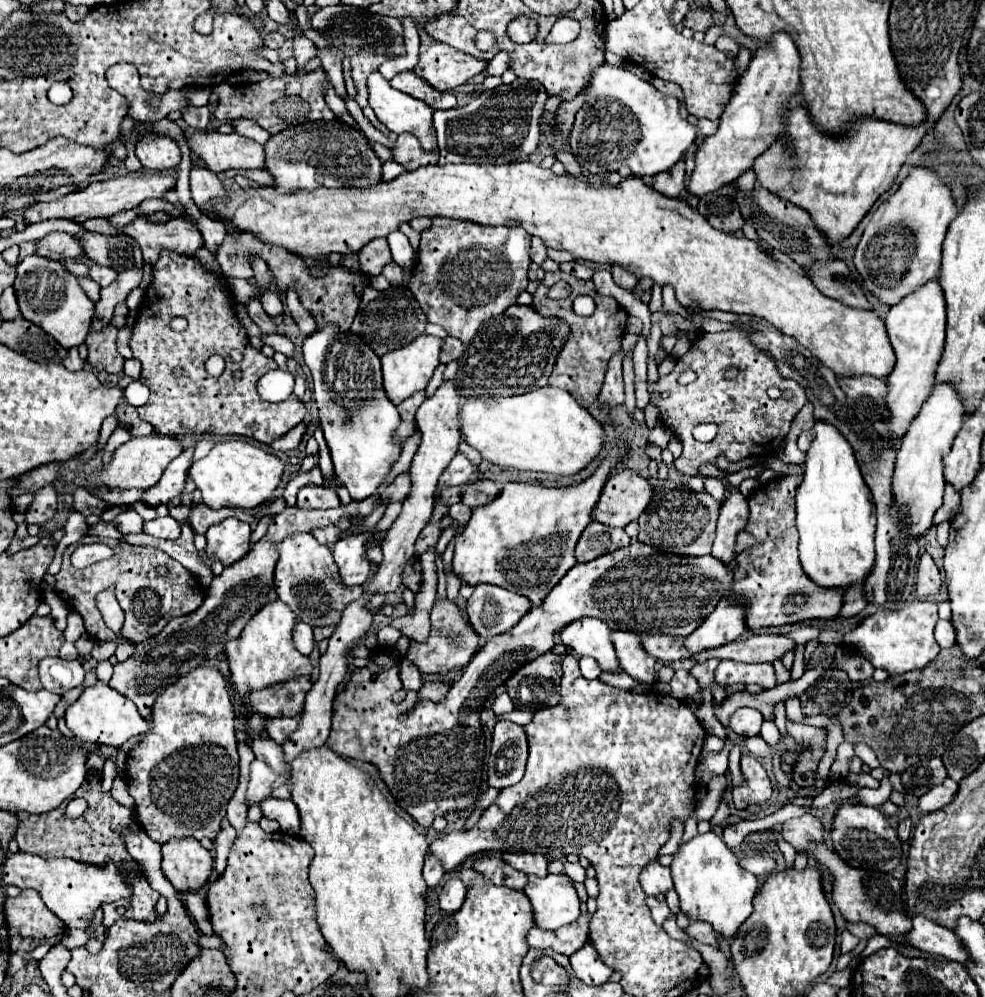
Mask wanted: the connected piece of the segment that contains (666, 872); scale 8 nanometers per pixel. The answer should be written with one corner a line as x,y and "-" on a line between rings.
657,860
647,864
647,868
643,868
641,876
641,886
645,890
647,896
659,896
659,894
667,894
673,888
673,878
671,878
671,868
661,866

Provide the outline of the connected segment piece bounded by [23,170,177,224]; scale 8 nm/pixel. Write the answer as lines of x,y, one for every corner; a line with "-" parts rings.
149,170
129,172
125,176
117,176
111,180
91,182
87,188
67,194
55,202
37,202
37,204
25,208
23,216
25,216
27,224
49,220
49,218
69,218
69,220
75,220
81,224
87,218
99,218
99,216
109,218
121,210
135,208
145,198
163,198
167,192
175,190
175,184
177,184
177,176
173,172
149,172

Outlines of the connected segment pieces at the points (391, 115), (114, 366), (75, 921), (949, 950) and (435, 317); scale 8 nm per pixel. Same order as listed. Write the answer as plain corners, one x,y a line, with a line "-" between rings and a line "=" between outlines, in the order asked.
379,70
371,72
367,76
367,90
369,90
369,106
375,110
375,116
395,134
401,132
413,132
415,136
419,136
423,150
431,150
435,146
435,138
431,136
431,118
433,118
433,110
431,106
427,106
425,102
419,102
417,98
411,98
409,94
403,94
399,90
395,90
389,80
385,80
381,76
=
113,324
105,326
103,330
95,332
93,328
87,334
87,348
89,348
89,356
87,362
95,368
95,370
105,370
109,374
121,374
123,372
123,364
125,358
117,352
117,332
119,328
115,328
=
18,851
9,856
3,864
3,880
7,885
23,889
34,889
39,892
45,905
63,920
67,928
87,928
93,912
103,902
113,902
119,898
131,896
131,890
123,882
115,864
105,868
89,866
71,858
41,858
27,852
=
921,914
913,916
913,926
906,934
906,938
911,946
915,946
921,952
939,954
939,956
945,956
945,958
961,962
961,964
965,964
965,960
967,960
967,950
963,950
961,942
955,938
955,934
949,928
945,928
=
433,218
433,226
421,232
421,246
417,252
417,264
411,274
409,290
415,294
429,322
443,326
449,336
467,342
475,338
481,324
503,314
527,288
527,270
531,264
529,246
531,236
521,226
479,226
473,222

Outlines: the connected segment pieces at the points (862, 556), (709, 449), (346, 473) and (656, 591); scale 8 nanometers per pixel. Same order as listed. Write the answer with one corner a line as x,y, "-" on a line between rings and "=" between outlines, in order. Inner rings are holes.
817,420
813,424
813,440
805,456
805,472
803,482
797,488
797,530
801,536
799,542
799,560
805,574
815,580
819,586
839,586
847,588
853,582
861,582
873,568
875,548
873,548
873,534
875,534
875,508
871,502
871,492
859,472
855,454
847,438
827,420
=
739,326
731,328
731,330
725,330
725,332
717,332
717,334
703,334
701,338
697,338
689,352
677,360
677,366
675,366
675,374
671,372
669,376
665,378
659,378
655,388
653,388
655,396
653,396
653,404
659,408
661,412
661,420
663,420
663,426
673,432
675,436
679,436
681,444
683,444
683,454
679,458
675,458
675,468
681,472
681,474
687,474
687,476
699,476
699,468
707,462
715,464
715,458
723,452
727,456
729,462
737,462
741,458
747,458
747,456
765,456
765,454
775,454
787,432
789,432
789,426
795,418
795,414
801,410
801,406
807,402
807,396
805,396
805,390
795,382
795,380
789,380
789,378
783,378
779,374
779,368
775,366
775,360
769,356
769,354
763,354
763,350
759,350
757,346
751,346
751,338
747,338
747,330
739,330
-
729,366
737,366
739,368
739,376
735,380
725,380
723,378
723,370
729,368
-
685,368
691,368
695,374
697,374
697,380
687,384
687,386
681,386
677,382
677,376
685,370
-
771,386
777,386
779,390
793,390
793,400
783,400
783,398
769,398
767,396
767,390
-
703,422
715,422
719,426
719,432
717,436
703,444
703,442
697,442
693,438
693,428
697,424
703,424
=
325,326
307,336
303,342
303,358
313,376
313,398
331,450
335,476
353,500
369,498
401,456
401,444
397,444
395,436
401,416
383,390
379,358
361,338
351,332
341,332
335,326
=
631,542
631,546
623,550
603,554
601,558
595,558
585,564
575,564
559,580
559,584
545,596
545,602
541,602
539,606
531,606
529,614
525,614
519,620
519,624
515,624
511,630
503,634
493,636
483,648
479,648
479,652
464,669
460,680
449,688
447,698
443,698
437,704
431,700
419,700
417,692
413,690
407,690
405,700
395,704
391,700
393,694
403,690
403,684
399,680
397,660
391,660
387,654
393,648
377,646
369,664
365,668
355,670
347,688
337,694
333,702
333,726
327,744
341,756
373,762
379,768
381,778
389,786
397,804
405,808
423,828
431,828
431,822
437,816
445,816
447,812
467,810
475,806
481,794
483,760
485,760
485,734
479,722
479,714
485,708
491,692
497,686
505,684
507,678
519,666
553,650
553,646
557,644
555,636
563,626
569,626
571,622
583,616
593,616
603,620
613,630
627,630
635,634
663,632
663,634
689,636
697,626
701,626
703,618
711,614
719,598
727,590
731,590
731,580
733,580
733,572
713,556
689,558
689,556
663,554
641,542
-
373,672
377,674
375,680
371,680
-
403,712
409,712
407,720
399,720

